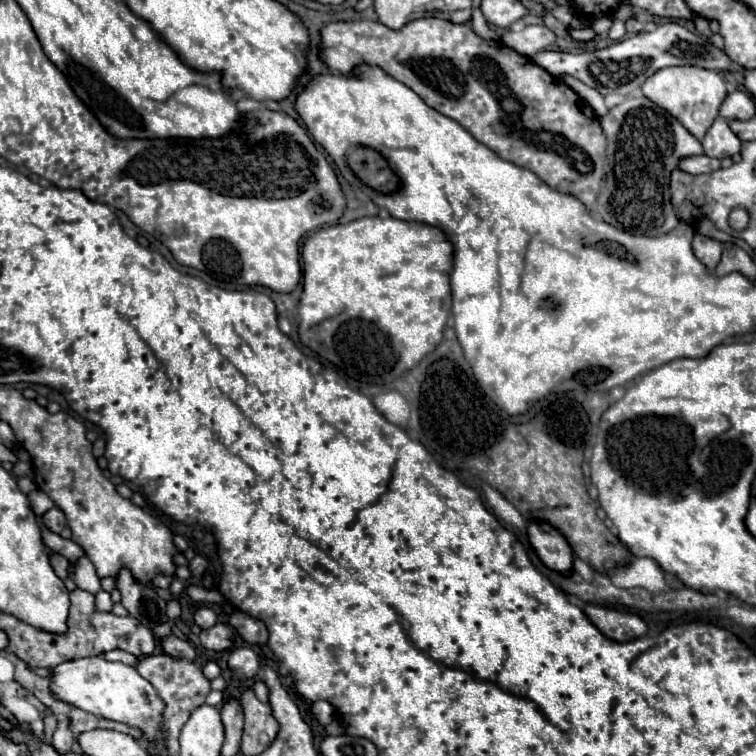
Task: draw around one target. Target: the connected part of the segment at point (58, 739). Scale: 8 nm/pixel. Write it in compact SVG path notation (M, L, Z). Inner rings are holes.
M60 718L60 720L58 720L58 728L54 730L54 736L52 736L52 746L54 746L58 752L66 754L66 752L72 750L74 740L76 740L76 736L74 736L72 730L70 730L70 718Z

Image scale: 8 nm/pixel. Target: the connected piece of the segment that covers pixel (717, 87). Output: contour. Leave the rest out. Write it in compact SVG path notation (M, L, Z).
M672 66L652 74L642 84L642 92L648 100L656 102L656 106L668 110L692 136L702 140L712 122L718 118L718 108L726 98L726 82L722 74L714 70L704 70L698 66Z

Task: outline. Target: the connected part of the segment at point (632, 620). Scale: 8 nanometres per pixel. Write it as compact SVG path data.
M592 604L586 606L584 612L590 618L590 622L604 636L608 636L610 640L616 640L616 642L630 642L648 632L646 622L632 612L618 612L612 608L592 606Z

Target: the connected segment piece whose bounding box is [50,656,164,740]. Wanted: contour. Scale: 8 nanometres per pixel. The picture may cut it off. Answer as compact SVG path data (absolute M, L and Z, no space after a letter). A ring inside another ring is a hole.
M88 656L78 660L66 660L50 672L52 694L56 694L56 698L60 698L62 702L100 718L136 726L144 732L146 740L160 738L158 724L162 722L164 702L158 698L154 686L136 672L136 668L122 662L108 662L102 656Z

